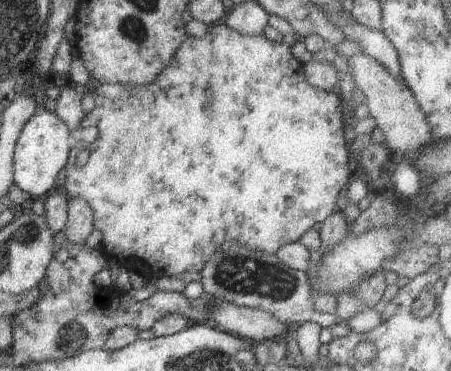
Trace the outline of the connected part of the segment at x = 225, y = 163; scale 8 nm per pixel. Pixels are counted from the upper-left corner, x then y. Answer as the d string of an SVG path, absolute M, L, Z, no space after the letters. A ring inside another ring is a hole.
M220 22L210 25L207 35L201 39L189 37L177 49L171 63L163 69L153 85L92 85L88 92L95 103L83 117L80 128L97 127L97 139L94 143L77 140L73 144L65 165L67 181L64 189L69 198L81 197L91 207L93 228L103 234L100 249L108 260L113 259L127 271L134 269L146 278L185 272L200 273L207 259L223 241L241 243L263 253L275 254L281 247L299 241L315 223L322 223L333 215L333 211L338 211L337 197L348 186L351 173L348 165L350 136L343 101L336 90L319 91L311 87L303 77L304 64L295 59L291 50L287 44L272 43L264 36L239 35ZM82 151L87 151L89 158L84 166L78 166L77 158Z

